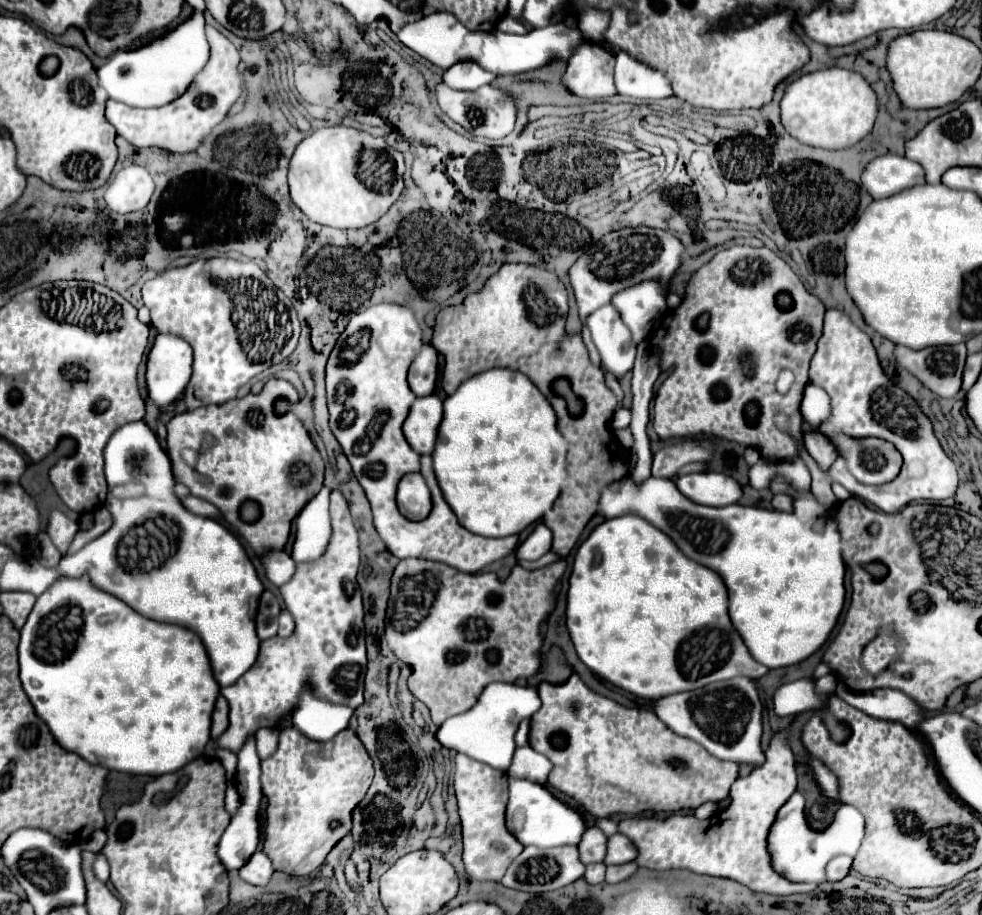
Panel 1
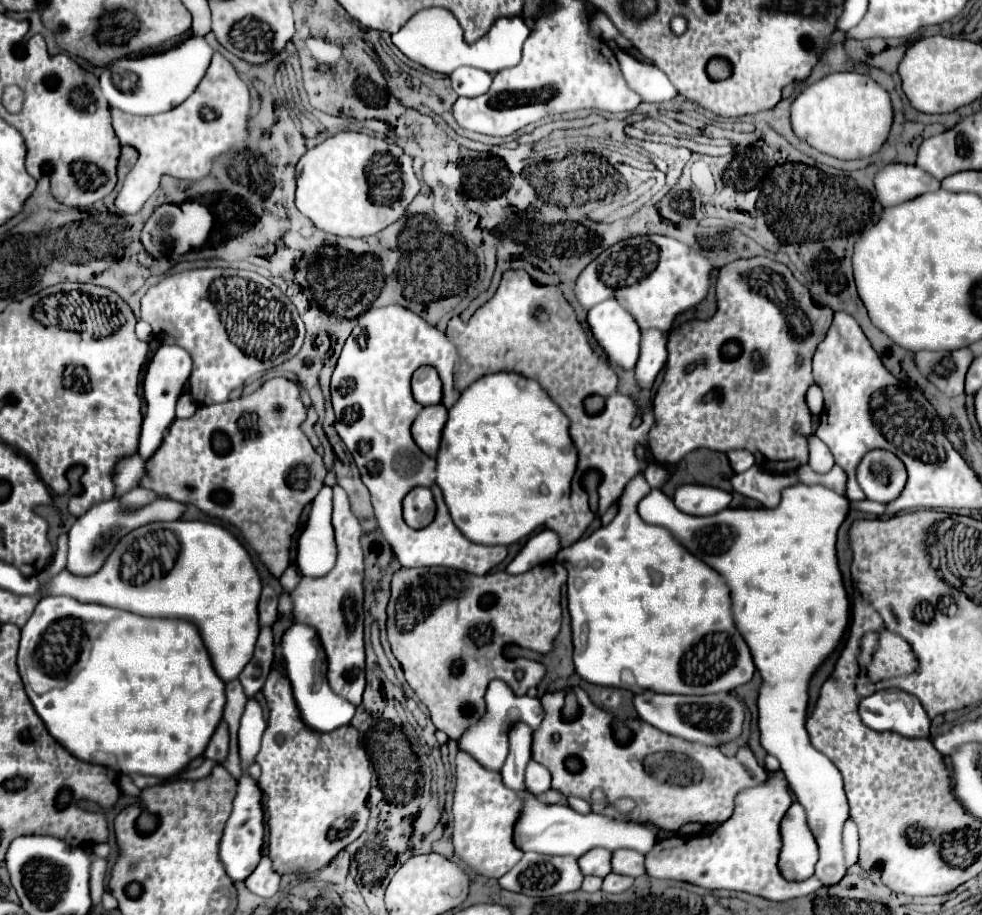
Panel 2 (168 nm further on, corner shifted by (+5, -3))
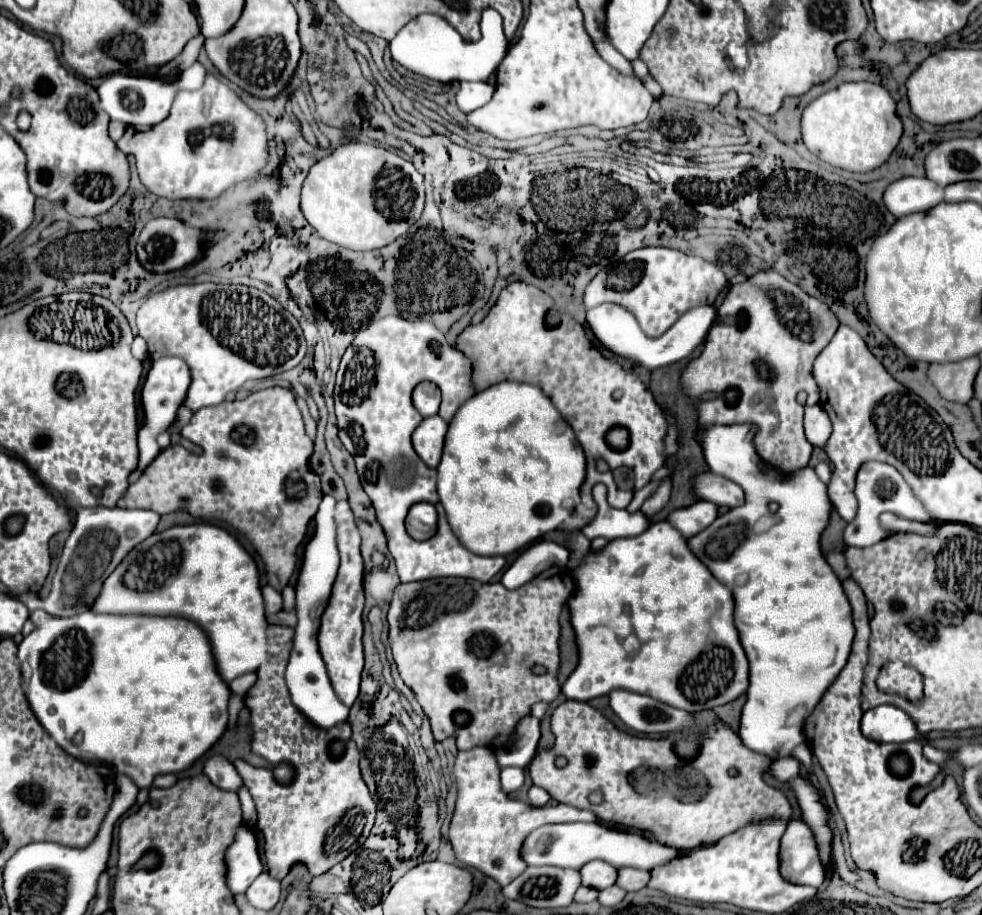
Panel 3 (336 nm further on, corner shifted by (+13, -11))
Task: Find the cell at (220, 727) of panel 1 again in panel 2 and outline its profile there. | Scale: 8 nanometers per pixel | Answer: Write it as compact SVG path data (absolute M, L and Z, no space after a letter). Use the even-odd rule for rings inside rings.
M221 721L221 725L217 727L215 735L207 745L205 757L215 763L223 763L227 759L227 753L229 753L229 731L227 731L227 725Z

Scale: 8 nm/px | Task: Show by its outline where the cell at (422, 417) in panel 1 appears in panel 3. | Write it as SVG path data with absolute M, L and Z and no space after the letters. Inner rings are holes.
M439 415L423 419L419 427L413 431L413 447L417 455L423 459L425 465L433 469L441 461L445 433L447 433L447 421L443 421Z

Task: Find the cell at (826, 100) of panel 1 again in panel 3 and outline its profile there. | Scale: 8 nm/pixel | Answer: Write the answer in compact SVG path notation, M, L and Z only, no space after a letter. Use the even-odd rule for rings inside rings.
M867 81L841 83L811 101L801 115L805 147L821 161L845 171L865 173L883 165L899 143L901 133L903 125L895 115L895 101L881 85Z

